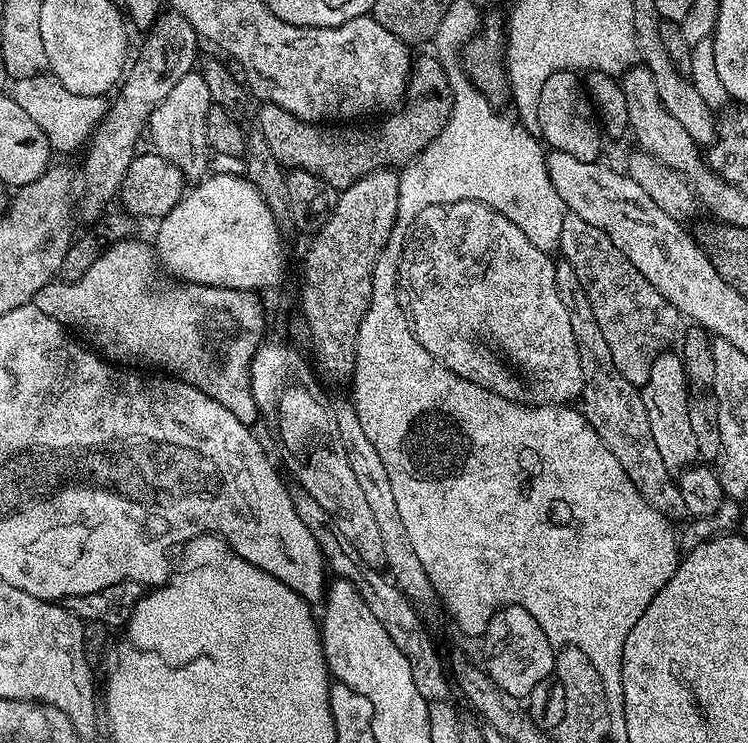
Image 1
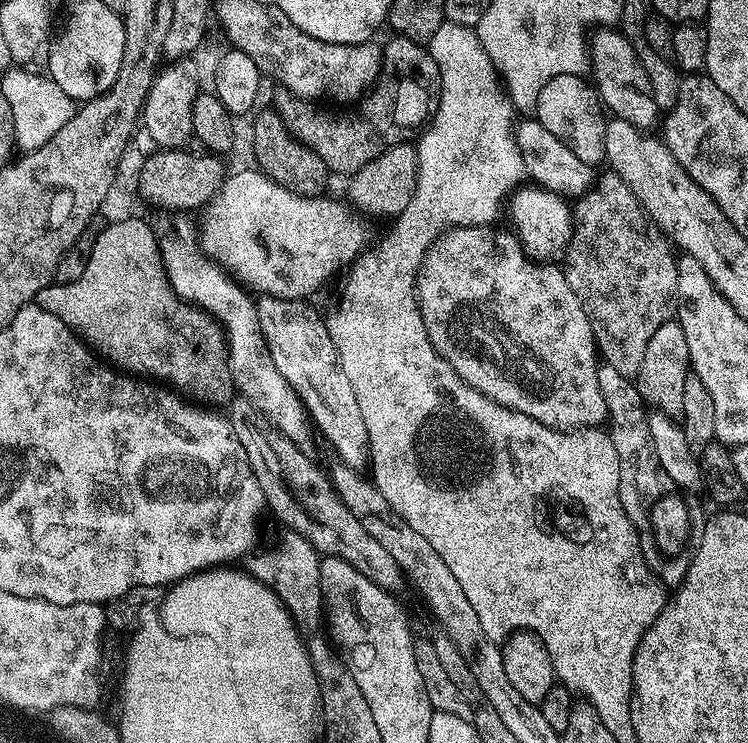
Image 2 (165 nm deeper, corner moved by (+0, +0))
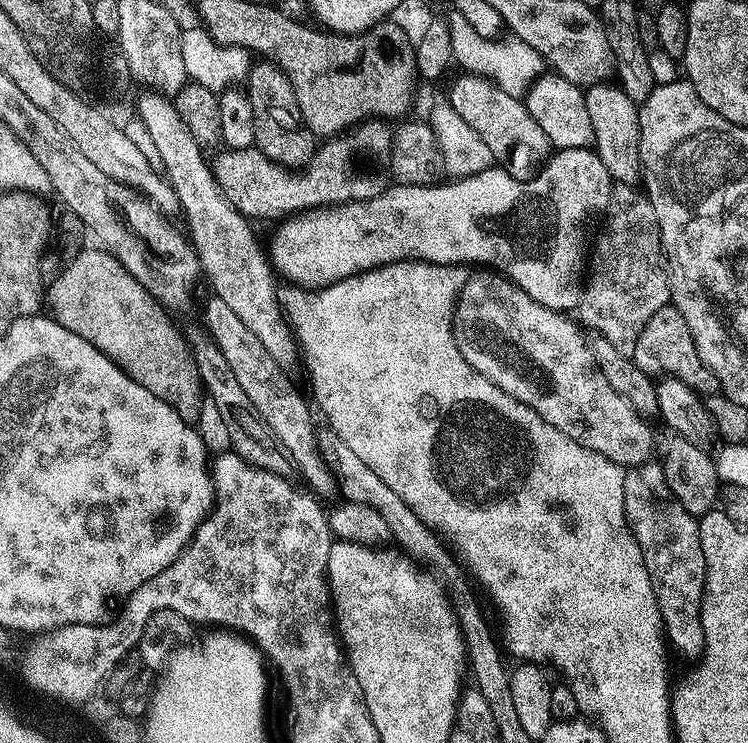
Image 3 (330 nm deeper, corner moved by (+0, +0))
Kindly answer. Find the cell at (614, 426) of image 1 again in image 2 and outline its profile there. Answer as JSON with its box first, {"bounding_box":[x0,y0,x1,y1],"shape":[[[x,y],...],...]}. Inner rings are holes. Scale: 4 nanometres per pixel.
{"bounding_box":[598,364,706,586],"shape":[[[600,364],[598,372],[599,385],[602,386],[602,398],[606,398],[608,418],[606,431],[614,442],[614,450],[618,450],[620,477],[618,478],[618,494],[624,507],[626,518],[640,535],[642,554],[650,566],[650,570],[665,586],[678,586],[686,578],[690,570],[690,562],[696,553],[698,543],[695,530],[703,529],[706,511],[700,504],[692,504],[688,508],[688,520],[680,521],[676,516],[664,516],[660,524],[668,532],[656,532],[652,525],[652,507],[667,494],[673,491],[674,485],[670,474],[662,470],[658,462],[658,454],[654,454],[654,442],[650,442],[650,426],[648,412],[644,400],[640,397],[635,383],[629,377],[618,374],[614,366]]]}

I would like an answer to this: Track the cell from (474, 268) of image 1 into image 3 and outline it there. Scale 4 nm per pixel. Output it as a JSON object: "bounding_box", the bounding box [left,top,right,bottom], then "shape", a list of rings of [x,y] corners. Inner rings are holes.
{"bounding_box":[452,270,652,469],"shape":[[[492,270],[481,272],[484,273],[481,276],[473,275],[468,283],[460,289],[456,306],[452,310],[452,337],[462,358],[466,358],[466,362],[470,362],[470,366],[474,366],[474,370],[478,370],[478,374],[490,378],[490,382],[494,382],[494,386],[498,386],[503,392],[510,394],[510,398],[530,406],[530,410],[534,410],[543,420],[550,422],[550,426],[554,426],[559,432],[566,434],[566,438],[574,438],[574,442],[595,452],[601,452],[606,458],[610,458],[610,462],[621,465],[625,469],[645,463],[651,457],[648,455],[652,452],[652,432],[648,429],[649,421],[641,418],[630,406],[630,402],[626,402],[626,398],[622,398],[622,394],[618,394],[618,390],[614,390],[614,386],[610,386],[610,382],[606,382],[602,370],[596,365],[596,355],[592,352],[589,337],[583,336],[585,333],[582,331],[581,325],[573,317],[572,321],[571,315],[550,310],[550,306],[542,306],[542,302],[534,302],[534,298],[530,298],[530,294],[526,294],[526,290],[522,290],[507,276],[497,274]]]}

